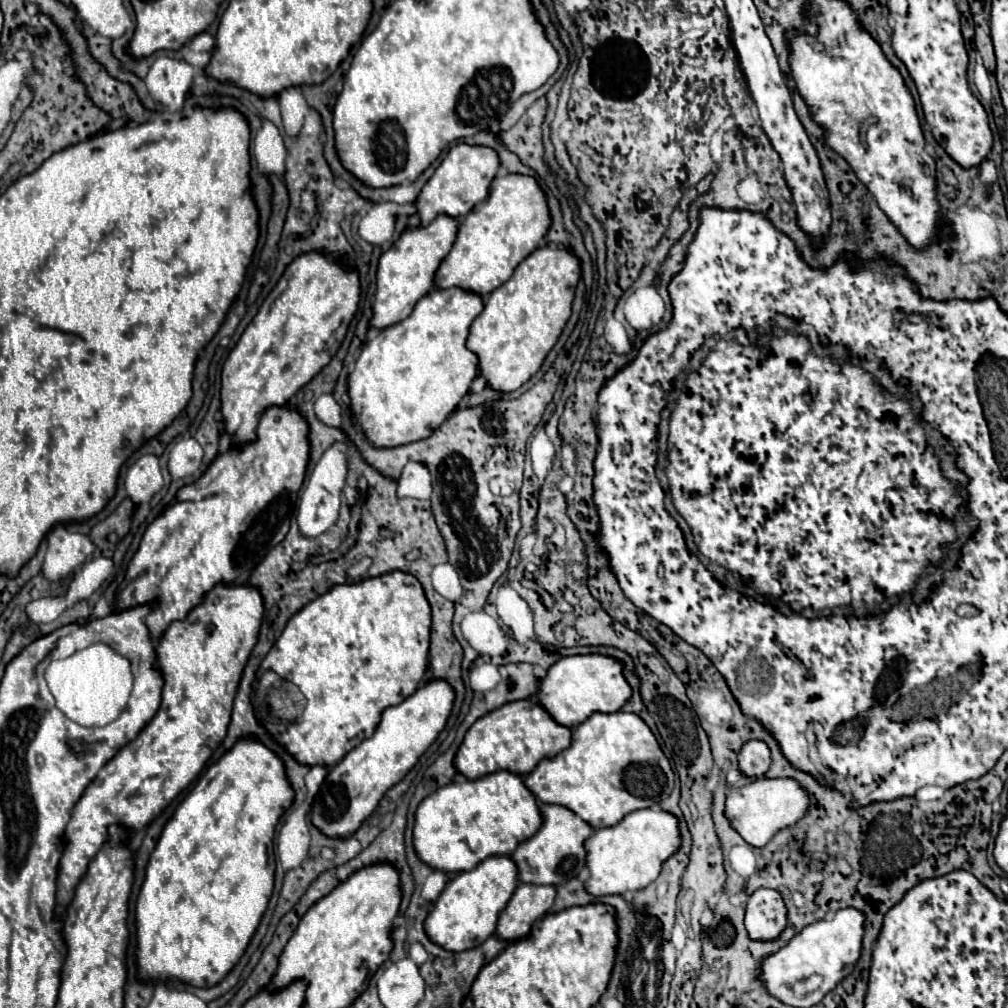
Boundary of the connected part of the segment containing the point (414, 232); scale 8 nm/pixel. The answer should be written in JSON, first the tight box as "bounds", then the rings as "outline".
{"bounds":[373,215,459,329],"outline":[[[437,215],[429,225],[419,225],[403,231],[391,249],[381,255],[377,267],[377,293],[373,301],[373,327],[385,329],[411,315],[415,303],[435,287],[435,273],[451,251],[457,231],[459,221],[455,217]]]}

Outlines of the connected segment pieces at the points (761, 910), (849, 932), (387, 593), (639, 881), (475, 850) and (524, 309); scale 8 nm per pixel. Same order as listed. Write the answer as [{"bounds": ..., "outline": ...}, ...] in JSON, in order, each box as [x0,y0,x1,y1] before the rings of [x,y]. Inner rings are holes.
[{"bounds":[745,889,787,941],"outline":[[[757,889],[747,901],[745,929],[753,941],[775,941],[787,927],[787,907],[775,889]]]},{"bounds":[761,907,865,1007],"outline":[[[847,907],[839,909],[833,917],[807,925],[801,933],[797,933],[779,953],[771,955],[763,961],[761,979],[765,981],[771,995],[779,1001],[793,1005],[793,1007],[813,1007],[817,1005],[829,991],[833,991],[847,975],[851,975],[855,963],[861,955],[863,943],[863,925],[865,915],[859,909]],[[811,975],[821,975],[821,987],[811,993],[811,997],[797,997],[793,987],[797,981],[805,981]]]},{"bounds":[259,571,431,767],"outline":[[[391,571],[359,583],[335,585],[325,595],[307,603],[307,607],[289,619],[281,637],[259,667],[259,673],[273,671],[297,685],[305,697],[299,717],[277,737],[279,743],[283,743],[299,763],[325,767],[339,763],[353,747],[373,735],[385,707],[397,705],[415,693],[427,673],[429,637],[431,605],[415,575],[407,575],[405,571]]]},{"bounds":[585,809,681,895],"outline":[[[639,809],[625,815],[613,827],[593,831],[585,841],[587,865],[591,877],[585,881],[585,887],[591,895],[615,895],[625,891],[635,891],[653,883],[663,869],[663,863],[681,849],[681,827],[679,819],[663,809]]]},{"bounds":[413,771,539,873],"outline":[[[495,771],[479,779],[449,783],[425,797],[415,815],[413,843],[419,859],[429,867],[445,873],[461,873],[475,869],[491,855],[511,855],[511,851],[515,851],[523,839],[535,835],[535,831],[539,831],[539,805],[535,795],[527,789],[521,775],[511,771]]]},{"bounds":[467,245,581,391],"outline":[[[545,245],[519,263],[507,283],[491,291],[481,315],[471,323],[467,347],[479,357],[479,371],[497,391],[515,391],[541,367],[571,317],[581,261],[567,249]]]}]

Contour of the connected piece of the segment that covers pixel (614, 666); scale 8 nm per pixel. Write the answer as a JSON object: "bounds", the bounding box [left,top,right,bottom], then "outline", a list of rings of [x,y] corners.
{"bounds":[541,653,633,729],"outline":[[[601,653],[563,657],[551,665],[545,679],[541,679],[541,705],[553,715],[557,723],[573,729],[587,721],[595,711],[615,713],[633,695],[633,689],[623,675],[623,667],[625,665],[619,659]]]}

